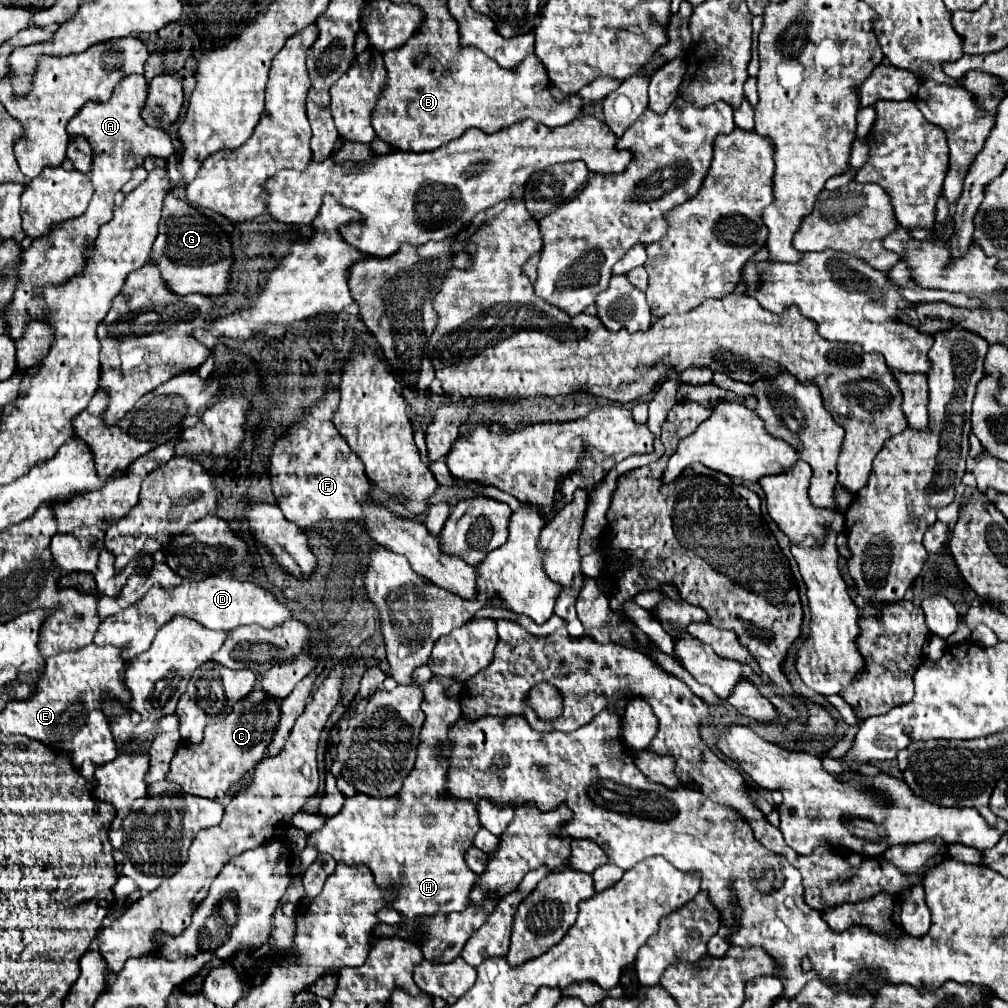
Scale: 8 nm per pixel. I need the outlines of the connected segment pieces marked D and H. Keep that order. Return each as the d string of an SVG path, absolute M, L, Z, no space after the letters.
M211 577L203 581L181 581L177 589L163 589L163 587L151 587L147 595L123 611L105 617L95 633L93 643L97 645L115 645L121 649L121 655L125 661L131 661L139 653L147 651L157 635L157 631L169 623L173 617L187 617L197 623L201 623L207 629L213 631L231 631L241 625L261 625L267 629L273 629L287 621L289 611L283 603L275 599L273 593L253 585L253 583L241 583L233 577Z
M433 681L423 683L421 691L423 691L421 709L427 719L425 719L425 725L421 731L421 745L419 745L415 769L407 777L407 781L401 789L401 795L383 799L383 797L367 797L367 795L359 793L351 799L345 799L343 809L335 817L329 817L325 821L325 827L321 827L321 831L311 833L311 837L307 841L309 845L315 845L319 849L319 853L333 855L335 861L339 861L339 863L367 865L375 877L375 883L381 889L397 887L401 893L397 893L389 901L389 907L393 907L395 911L399 911L403 917L409 917L409 919L467 909L469 893L471 893L471 887L473 887L477 875L465 865L463 853L473 845L473 837L481 829L477 811L473 809L471 801L447 799L441 795L441 791L445 787L447 763L445 763L445 759L439 759L437 745L449 743L447 731L461 715L459 697L449 699L449 695L445 695L445 687L441 683L433 683Z

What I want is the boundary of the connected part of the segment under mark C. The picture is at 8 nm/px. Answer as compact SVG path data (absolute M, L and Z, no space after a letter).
M255 689L249 697L233 705L233 713L223 721L205 727L205 739L201 745L181 743L175 757L171 759L171 769L167 781L177 783L185 793L215 799L221 793L227 793L231 785L249 777L251 769L263 757L271 735L279 725L279 707L271 697L261 689Z

